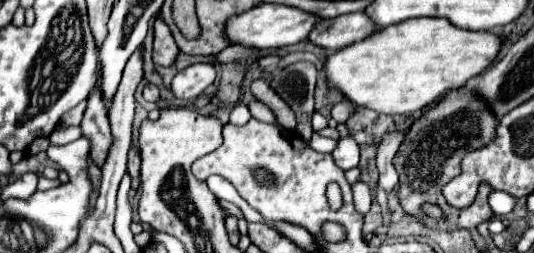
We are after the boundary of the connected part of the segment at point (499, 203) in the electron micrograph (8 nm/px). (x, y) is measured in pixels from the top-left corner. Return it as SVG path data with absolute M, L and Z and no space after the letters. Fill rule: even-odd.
M491 191L489 205L495 215L507 215L515 207L515 197L509 197L507 193L501 193L501 191Z

